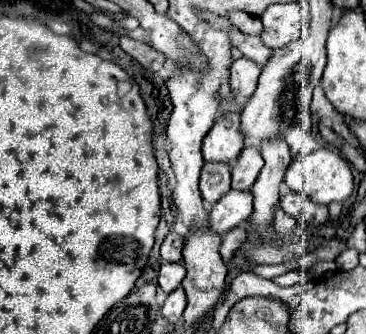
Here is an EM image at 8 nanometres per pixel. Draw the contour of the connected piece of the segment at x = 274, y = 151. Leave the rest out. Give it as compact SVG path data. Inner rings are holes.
M274 136L274 140L264 140L262 158L264 158L264 168L262 168L260 176L256 178L254 186L250 188L254 194L252 222L258 226L266 226L272 220L274 206L280 200L278 186L284 180L284 172L286 172L288 164L292 162L290 148L288 148L284 136Z

